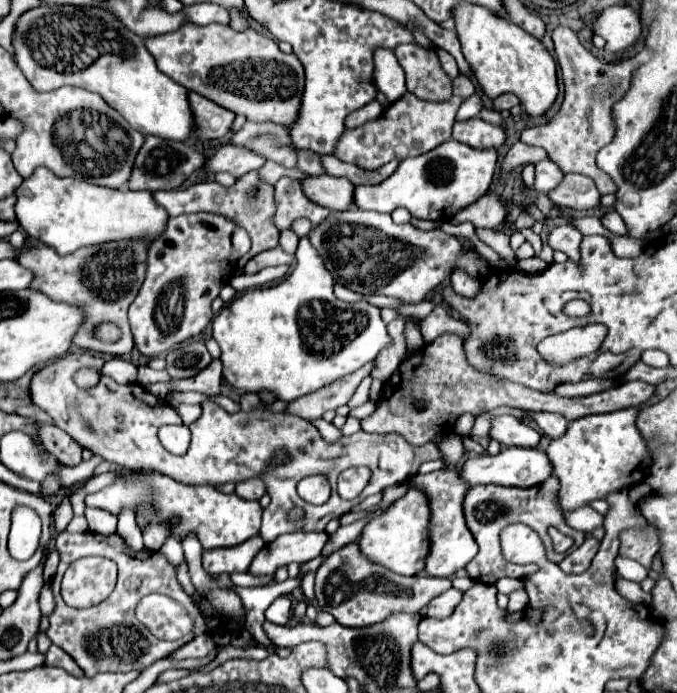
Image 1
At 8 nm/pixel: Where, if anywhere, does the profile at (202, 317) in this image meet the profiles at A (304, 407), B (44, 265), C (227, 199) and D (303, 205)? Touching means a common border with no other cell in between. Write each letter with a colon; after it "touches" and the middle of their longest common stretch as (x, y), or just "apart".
A: apart
B: touches (144, 278)
C: touches (228, 219)
D: apart

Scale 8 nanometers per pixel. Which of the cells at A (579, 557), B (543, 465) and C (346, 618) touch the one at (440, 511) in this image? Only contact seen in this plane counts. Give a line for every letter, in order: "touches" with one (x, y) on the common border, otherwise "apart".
A: apart
B: touches (462, 478)
C: touches (436, 576)

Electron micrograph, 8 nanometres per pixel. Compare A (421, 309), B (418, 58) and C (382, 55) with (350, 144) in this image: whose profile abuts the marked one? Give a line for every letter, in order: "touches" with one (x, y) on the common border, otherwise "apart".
A: apart
B: touches (428, 100)
C: touches (399, 97)

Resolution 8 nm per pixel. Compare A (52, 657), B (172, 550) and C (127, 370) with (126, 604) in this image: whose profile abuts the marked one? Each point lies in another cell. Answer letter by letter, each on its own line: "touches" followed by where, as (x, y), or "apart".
A: touches (70, 656)
B: touches (166, 560)
C: apart

